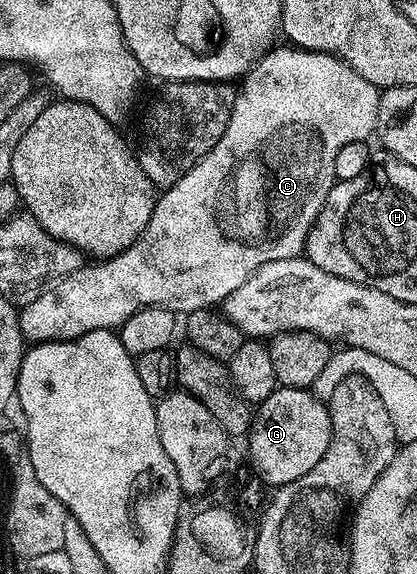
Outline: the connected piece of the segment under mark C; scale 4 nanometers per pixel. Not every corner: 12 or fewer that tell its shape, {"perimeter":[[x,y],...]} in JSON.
{"perimeter":[[269,50],[138,241],[19,311],[29,343],[216,308],[305,253],[381,91]]}

